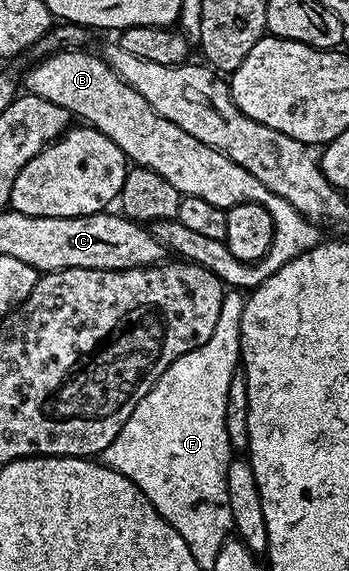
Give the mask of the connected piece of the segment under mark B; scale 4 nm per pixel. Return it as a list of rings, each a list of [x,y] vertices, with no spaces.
[[[64,50],[52,52],[51,55],[42,57],[35,63],[39,64],[33,65],[28,70],[27,77],[21,80],[22,87],[24,84],[27,87],[24,89],[30,95],[45,98],[47,102],[53,102],[55,106],[61,106],[66,112],[71,113],[72,117],[79,119],[80,116],[83,119],[80,121],[84,125],[96,128],[98,132],[105,134],[105,138],[113,141],[124,152],[132,165],[148,168],[157,174],[161,174],[161,178],[165,178],[165,182],[169,182],[169,186],[173,186],[179,191],[180,197],[205,198],[205,202],[213,202],[213,206],[225,209],[238,204],[263,204],[265,210],[269,210],[269,214],[273,218],[273,226],[275,227],[273,257],[275,256],[275,261],[272,264],[236,258],[233,250],[229,250],[226,240],[204,238],[201,234],[194,233],[186,226],[181,226],[178,218],[156,220],[154,224],[150,225],[149,230],[157,238],[157,242],[161,242],[163,249],[170,253],[171,251],[176,252],[179,255],[176,257],[182,258],[184,261],[205,266],[207,270],[217,274],[217,278],[223,281],[224,285],[230,286],[232,289],[254,290],[257,286],[261,286],[261,282],[265,282],[265,278],[277,274],[277,270],[281,266],[285,266],[285,262],[313,250],[321,243],[320,225],[314,224],[311,220],[306,220],[296,208],[289,206],[289,202],[285,202],[285,198],[270,192],[259,179],[253,178],[253,174],[249,174],[249,170],[245,170],[245,166],[233,162],[228,156],[218,152],[217,149],[205,146],[205,142],[193,138],[193,134],[185,134],[185,130],[181,130],[181,126],[169,122],[169,118],[161,118],[161,114],[157,114],[157,110],[153,110],[153,106],[149,106],[149,102],[145,102],[145,98],[141,98],[141,94],[137,94],[137,90],[133,90],[133,86],[125,83],[107,65],[107,61],[103,59],[102,55],[90,56],[87,50]]]

